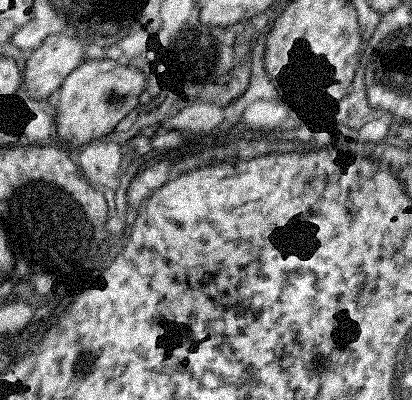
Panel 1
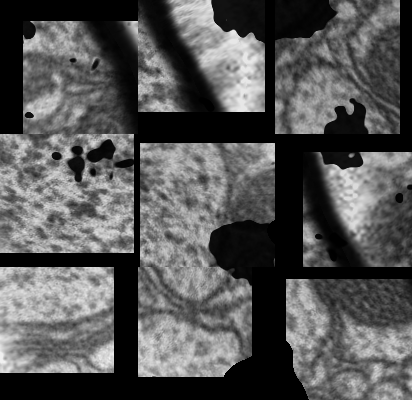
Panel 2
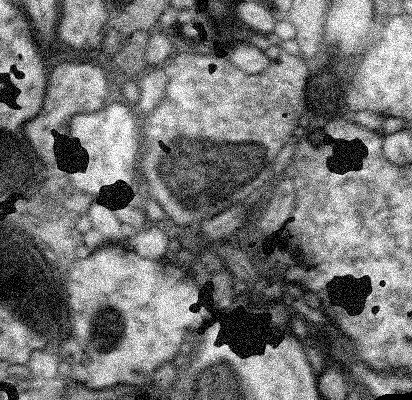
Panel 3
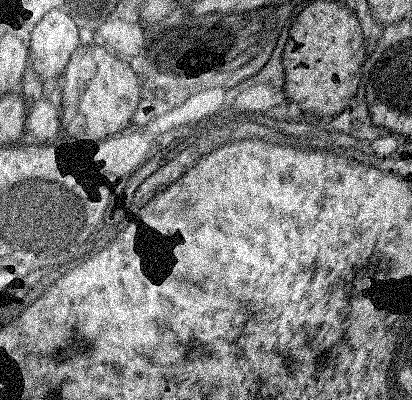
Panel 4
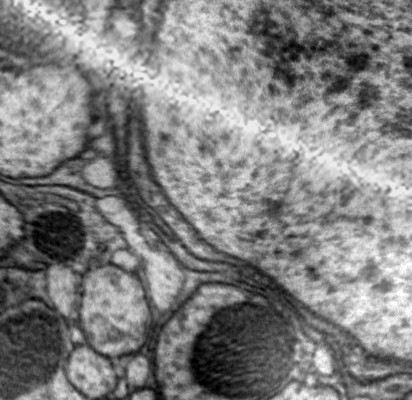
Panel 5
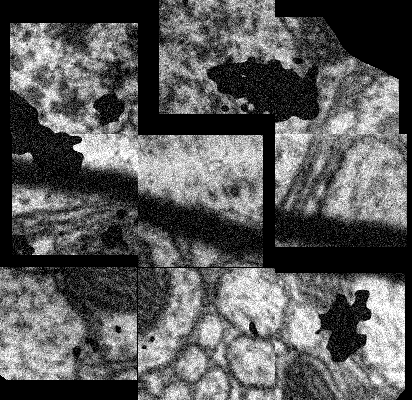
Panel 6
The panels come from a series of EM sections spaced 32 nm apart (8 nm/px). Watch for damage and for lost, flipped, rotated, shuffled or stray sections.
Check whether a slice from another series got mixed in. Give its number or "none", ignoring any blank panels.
3

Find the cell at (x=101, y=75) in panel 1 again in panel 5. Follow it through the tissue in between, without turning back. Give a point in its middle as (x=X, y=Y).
(x=112, y=312)

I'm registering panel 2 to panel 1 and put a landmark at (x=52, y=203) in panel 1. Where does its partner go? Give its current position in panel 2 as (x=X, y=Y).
(x=400, y=296)

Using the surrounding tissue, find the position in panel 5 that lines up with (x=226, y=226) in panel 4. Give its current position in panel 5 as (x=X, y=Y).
(x=219, y=190)

